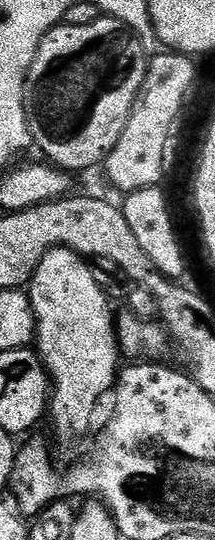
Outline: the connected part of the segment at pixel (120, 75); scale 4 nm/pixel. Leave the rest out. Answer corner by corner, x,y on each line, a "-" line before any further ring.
102,16
94,24
85,26
70,26
61,24
56,26
48,36
42,40
38,52
32,61
32,67
28,70
28,79
24,81
24,110
28,114
28,132
33,143
40,145
40,150
45,154
49,163
55,164
65,172
72,170
88,170
91,166
96,166
107,159
108,153
118,144
122,132
126,128
126,120
130,120
130,112
136,103
136,97
140,94
140,89
144,83
144,77
148,71
149,59
141,42
136,39
136,34
125,22
120,22
116,18

